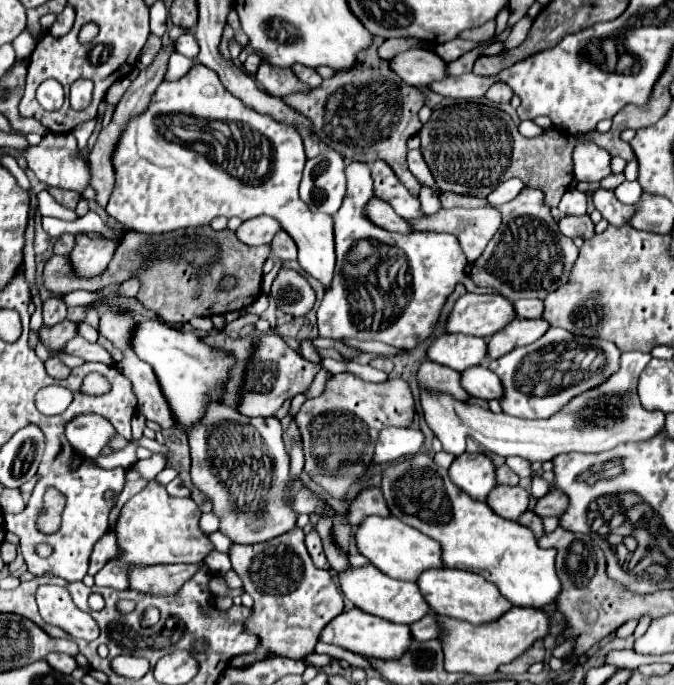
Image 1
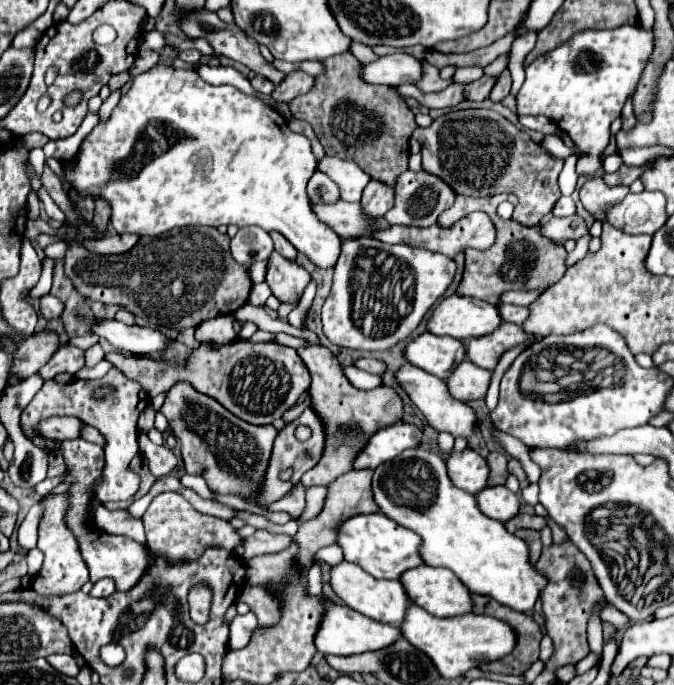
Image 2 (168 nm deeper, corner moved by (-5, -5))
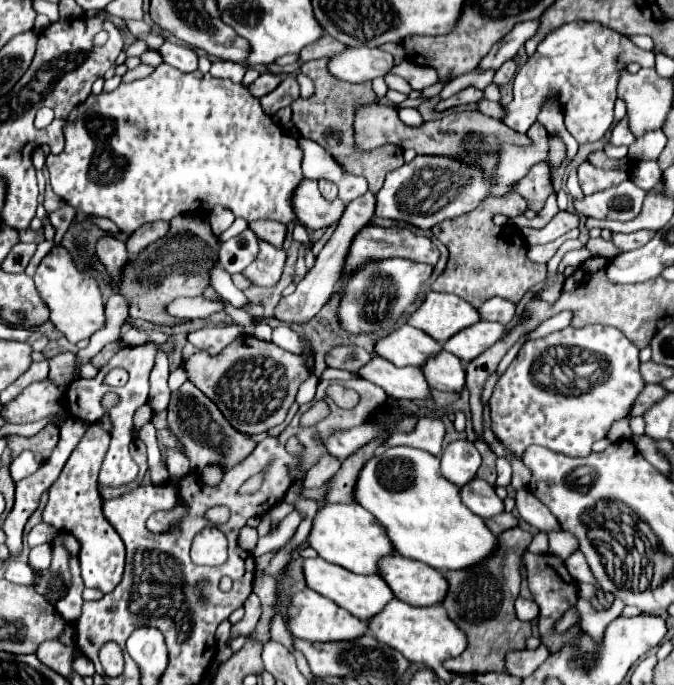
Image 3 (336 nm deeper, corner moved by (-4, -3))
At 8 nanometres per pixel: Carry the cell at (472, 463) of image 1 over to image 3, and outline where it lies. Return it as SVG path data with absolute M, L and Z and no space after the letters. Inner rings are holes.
M465 438L451 442L443 450L441 474L455 486L463 486L471 478L475 478L475 472L479 466L481 466L481 456L473 446L473 442Z

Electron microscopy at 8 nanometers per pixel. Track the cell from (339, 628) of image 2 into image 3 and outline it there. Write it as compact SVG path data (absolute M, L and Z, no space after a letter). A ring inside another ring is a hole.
M299 590L289 596L289 602L285 606L285 616L289 622L289 632L295 638L311 640L311 642L325 642L325 640L353 640L355 636L361 636L367 628L365 622L351 616L347 610L339 608L335 602L327 600L325 596L317 594L315 590Z

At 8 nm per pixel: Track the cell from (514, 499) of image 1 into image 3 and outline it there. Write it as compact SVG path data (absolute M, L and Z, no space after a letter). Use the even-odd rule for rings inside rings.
M473 478L465 486L461 486L459 496L461 502L481 518L491 518L503 512L503 502L497 498L495 488L481 478Z

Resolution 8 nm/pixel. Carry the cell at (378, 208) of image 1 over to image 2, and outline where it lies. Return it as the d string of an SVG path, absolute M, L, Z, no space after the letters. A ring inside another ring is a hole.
M336 202L336 206L312 206L322 222L332 224L340 238L372 236L376 232L376 218L366 214L360 202Z

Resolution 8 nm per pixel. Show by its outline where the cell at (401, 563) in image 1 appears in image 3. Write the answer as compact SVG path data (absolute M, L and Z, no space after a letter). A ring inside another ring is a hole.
M321 504L313 516L307 544L327 562L351 570L353 574L377 574L377 560L393 554L385 528L359 504Z

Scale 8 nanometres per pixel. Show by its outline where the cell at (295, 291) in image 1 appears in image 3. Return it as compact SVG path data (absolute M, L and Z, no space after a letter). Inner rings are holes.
M259 240L259 256L243 270L243 276L263 288L271 288L279 282L285 266L285 250L275 248L269 242Z

